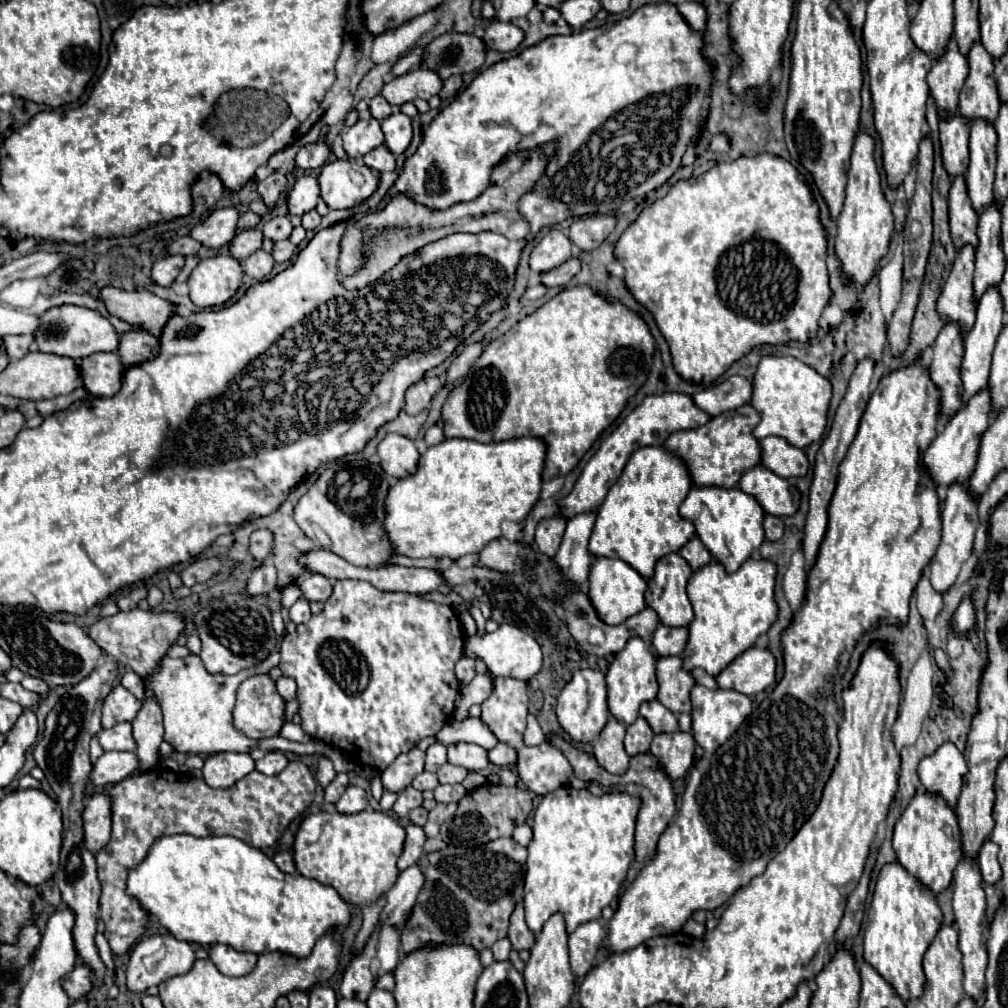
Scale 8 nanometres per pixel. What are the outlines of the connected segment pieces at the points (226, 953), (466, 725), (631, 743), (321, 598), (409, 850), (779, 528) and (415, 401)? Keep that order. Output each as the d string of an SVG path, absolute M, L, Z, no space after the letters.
M215 944L209 948L209 958L217 970L225 976L245 976L257 964L257 954L239 952L227 944Z
M467 718L463 722L451 720L435 734L435 738L445 746L457 742L473 742L483 746L485 750L491 750L495 746L495 736L481 718Z
M639 716L631 726L627 726L625 752L627 752L629 756L645 754L645 752L649 752L651 740L653 740L653 730L651 730L651 726L647 724L647 720Z
M305 572L305 580L301 582L299 588L309 602L325 602L333 592L331 582L325 576L313 572Z
M407 824L405 830L407 830L407 838L405 838L399 862L397 862L399 870L405 870L405 868L417 864L419 856L423 854L423 844L425 844L425 832L423 832L423 828L417 828L415 824Z
M765 516L765 522L763 522L763 528L765 528L765 538L767 540L779 540L783 536L783 520L777 518L777 516Z
M425 376L421 378L417 384L413 384L407 394L405 394L405 412L409 414L417 414L425 408L429 408L433 396L439 392L441 384L437 378L431 378L431 376Z

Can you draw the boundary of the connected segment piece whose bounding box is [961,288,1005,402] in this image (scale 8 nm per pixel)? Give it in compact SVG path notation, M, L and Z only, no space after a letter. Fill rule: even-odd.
M989 288L979 304L977 304L977 320L973 328L965 334L965 354L963 354L963 364L961 364L961 380L963 380L963 402L969 402L977 392L981 392L987 386L989 380L989 368L991 368L991 354L995 348L995 340L999 332L1003 330L1003 304L997 288Z

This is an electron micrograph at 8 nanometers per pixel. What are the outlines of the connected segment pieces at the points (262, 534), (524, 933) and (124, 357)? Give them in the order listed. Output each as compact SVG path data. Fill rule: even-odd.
M255 530L251 534L251 548L249 548L249 552L251 552L251 556L255 560L267 558L271 548L273 548L273 532L271 530Z
M519 902L511 914L511 924L509 924L509 934L507 938L511 940L513 950L531 950L535 944L533 932L525 924L525 914L523 914L523 902Z
M129 330L129 332L121 334L117 354L121 358L121 364L127 368L127 366L135 366L135 364L141 364L141 362L153 358L157 354L157 348L159 348L157 338L151 336L149 332Z

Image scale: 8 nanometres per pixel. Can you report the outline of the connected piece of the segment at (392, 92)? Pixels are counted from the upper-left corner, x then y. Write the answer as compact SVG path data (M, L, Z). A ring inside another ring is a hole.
M425 68L411 70L399 78L393 78L383 86L381 94L391 106L401 106L405 102L413 102L417 98L429 100L443 86L443 80L437 80L433 72L425 72Z

